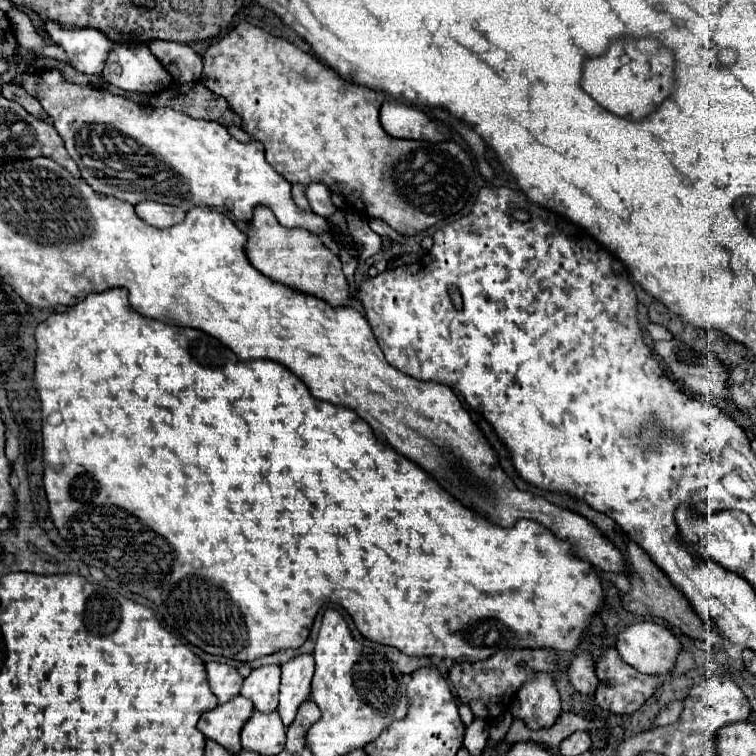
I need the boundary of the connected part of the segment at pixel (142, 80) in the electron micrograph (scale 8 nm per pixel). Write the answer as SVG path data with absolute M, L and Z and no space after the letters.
M115 45L103 69L103 79L133 93L159 93L173 83L173 77L145 45Z

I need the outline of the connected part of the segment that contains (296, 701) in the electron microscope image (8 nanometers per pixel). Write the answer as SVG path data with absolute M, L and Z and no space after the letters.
M299 655L285 665L281 665L281 695L279 695L279 715L283 725L289 727L297 715L297 709L311 693L315 661L311 655Z

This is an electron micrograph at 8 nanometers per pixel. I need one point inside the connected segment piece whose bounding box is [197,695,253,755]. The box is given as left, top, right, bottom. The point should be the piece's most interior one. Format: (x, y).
(223, 724)

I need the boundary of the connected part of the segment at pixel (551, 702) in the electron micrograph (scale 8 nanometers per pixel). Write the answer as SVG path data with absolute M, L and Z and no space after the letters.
M537 675L515 695L511 715L521 719L529 729L539 731L553 727L561 715L561 699L551 675Z

